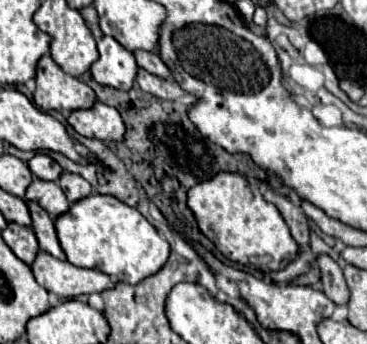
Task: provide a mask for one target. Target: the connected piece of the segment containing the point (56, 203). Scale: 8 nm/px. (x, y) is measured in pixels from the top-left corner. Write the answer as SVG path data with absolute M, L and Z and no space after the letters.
M37 177L29 185L25 199L27 201L37 201L53 219L57 219L59 215L67 213L69 207L71 207L67 197L65 197L65 193L59 189L57 183L53 183L53 181L39 181Z

